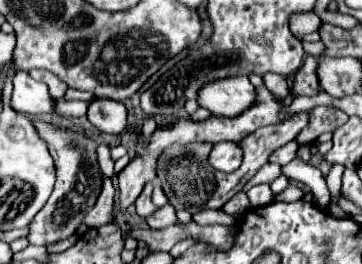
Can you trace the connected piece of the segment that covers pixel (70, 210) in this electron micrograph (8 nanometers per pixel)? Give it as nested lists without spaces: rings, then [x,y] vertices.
[[[34,121],[34,127],[38,129],[40,137],[46,141],[48,151],[54,159],[56,185],[54,185],[54,191],[52,191],[48,203],[40,209],[40,213],[34,217],[34,221],[28,227],[30,229],[28,241],[32,245],[48,245],[48,243],[70,237],[78,229],[84,215],[94,207],[94,203],[100,195],[102,173],[96,163],[96,145],[98,145],[96,139],[76,135],[70,129],[64,129],[64,127],[52,125],[52,123],[44,123],[44,121]]]

